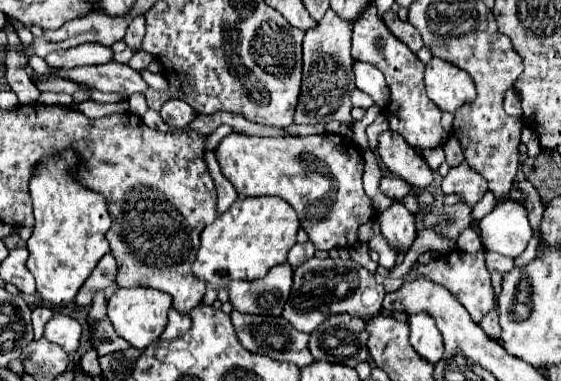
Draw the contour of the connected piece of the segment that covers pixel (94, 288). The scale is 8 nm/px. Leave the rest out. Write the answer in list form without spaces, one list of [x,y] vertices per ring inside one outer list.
[[[108,252],[100,262],[98,266],[94,268],[94,272],[90,274],[90,278],[84,282],[84,286],[80,288],[78,296],[76,296],[76,304],[80,306],[90,306],[92,304],[92,298],[96,292],[100,290],[106,290],[110,284],[114,284],[116,280],[116,258],[112,252]]]

